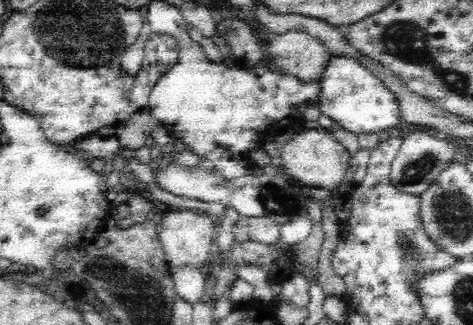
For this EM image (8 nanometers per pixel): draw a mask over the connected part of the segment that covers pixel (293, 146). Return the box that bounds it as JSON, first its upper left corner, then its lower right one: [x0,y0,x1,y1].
[281,128,352,190]

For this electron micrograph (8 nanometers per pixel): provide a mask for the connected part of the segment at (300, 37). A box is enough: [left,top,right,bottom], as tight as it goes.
[268,31,332,82]

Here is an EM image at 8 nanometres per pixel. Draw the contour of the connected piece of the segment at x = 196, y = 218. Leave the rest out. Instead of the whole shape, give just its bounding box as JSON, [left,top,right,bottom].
[157,209,218,274]

